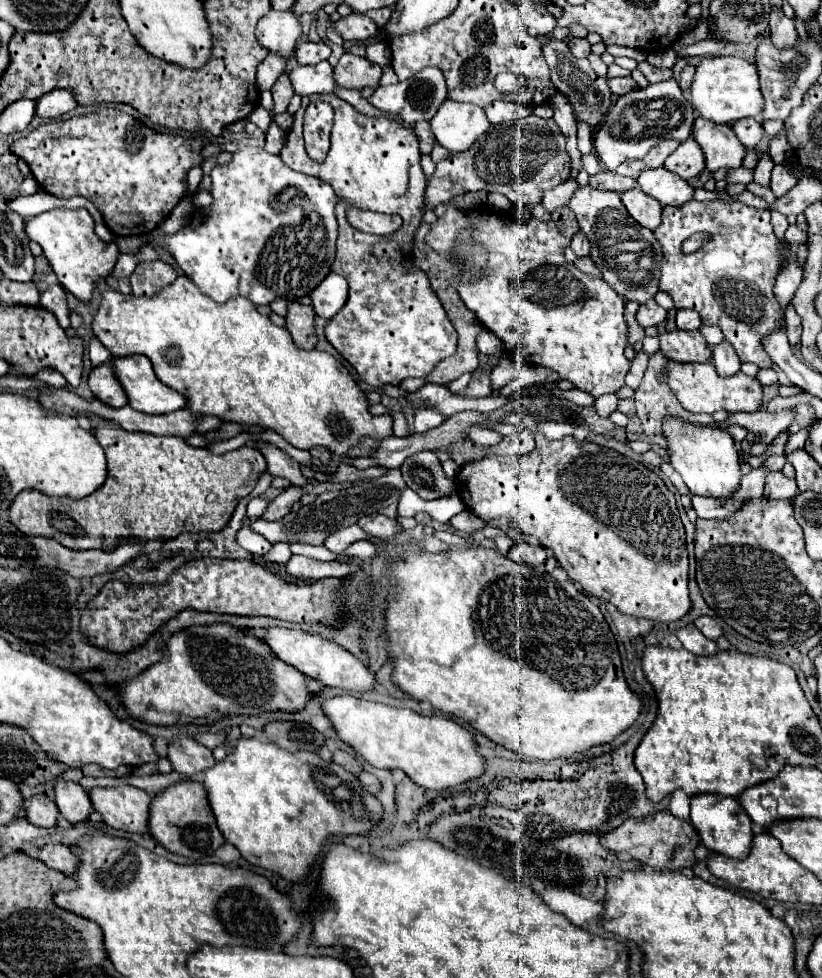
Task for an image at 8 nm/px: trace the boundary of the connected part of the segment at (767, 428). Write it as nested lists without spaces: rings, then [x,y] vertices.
[[[794,408],[782,410],[782,412],[768,412],[768,410],[758,410],[752,414],[730,414],[726,418],[726,424],[740,424],[748,428],[748,432],[754,432],[764,444],[770,444],[780,432],[788,430],[788,426],[794,422]]]

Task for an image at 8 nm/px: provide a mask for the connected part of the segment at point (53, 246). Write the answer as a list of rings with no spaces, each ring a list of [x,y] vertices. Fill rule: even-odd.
[[[58,208],[32,216],[26,222],[26,232],[34,242],[42,246],[44,256],[48,258],[48,262],[52,264],[58,276],[58,282],[84,304],[92,300],[92,292],[96,288],[98,278],[106,278],[112,274],[112,268],[120,254],[114,242],[102,242],[96,236],[94,218],[88,214],[86,208],[78,208],[78,210]]]

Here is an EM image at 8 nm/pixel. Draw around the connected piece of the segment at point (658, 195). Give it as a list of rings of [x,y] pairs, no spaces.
[[[660,166],[656,170],[640,172],[636,182],[642,192],[656,198],[660,204],[680,206],[680,204],[692,200],[692,194],[694,194],[694,188],[688,182],[684,182],[680,176],[672,174],[664,166]]]

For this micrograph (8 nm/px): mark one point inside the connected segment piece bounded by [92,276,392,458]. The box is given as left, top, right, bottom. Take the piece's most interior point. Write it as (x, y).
(228, 360)

